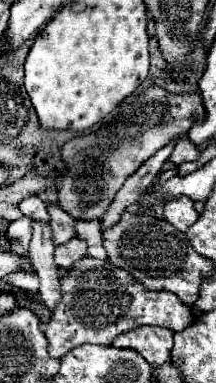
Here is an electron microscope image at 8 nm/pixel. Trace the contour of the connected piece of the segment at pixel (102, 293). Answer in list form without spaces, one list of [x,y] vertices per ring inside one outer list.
[[[82,257],[78,265],[74,265],[60,279],[62,301],[58,309],[54,309],[52,319],[44,327],[44,335],[48,339],[48,349],[52,357],[64,357],[70,349],[96,343],[96,345],[112,345],[112,341],[142,325],[166,327],[170,331],[182,331],[194,323],[194,313],[190,307],[182,305],[182,301],[170,291],[150,291],[144,285],[138,285],[130,273],[110,265],[110,261],[100,261],[94,257]]]

